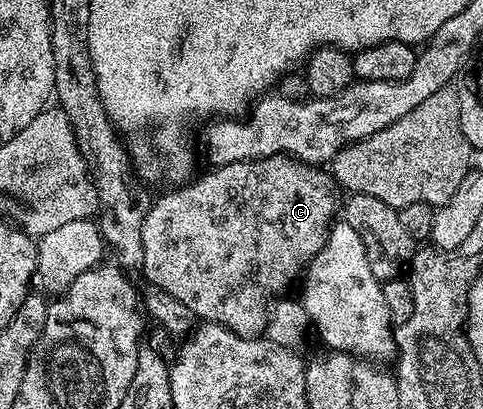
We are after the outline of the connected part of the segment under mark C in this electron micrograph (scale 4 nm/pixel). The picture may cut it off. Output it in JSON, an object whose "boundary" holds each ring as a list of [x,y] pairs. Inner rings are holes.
{"boundary":[[[285,155],[280,157],[258,157],[254,161],[228,163],[227,165],[211,168],[209,171],[211,173],[206,173],[203,177],[196,178],[197,176],[195,176],[183,187],[171,188],[174,190],[171,193],[164,194],[163,197],[158,195],[153,198],[153,205],[148,211],[143,225],[144,277],[149,284],[164,287],[164,291],[168,291],[168,295],[173,295],[175,299],[180,299],[180,303],[184,303],[184,307],[192,307],[195,318],[212,325],[228,327],[239,333],[241,337],[253,337],[265,330],[266,319],[270,316],[270,306],[274,304],[276,299],[285,294],[282,292],[294,280],[297,282],[305,274],[306,269],[310,266],[310,260],[317,255],[320,247],[324,247],[326,237],[330,234],[330,227],[340,213],[340,197],[338,201],[340,189],[333,176],[325,168],[309,165],[303,161],[297,161],[294,157]]]}

